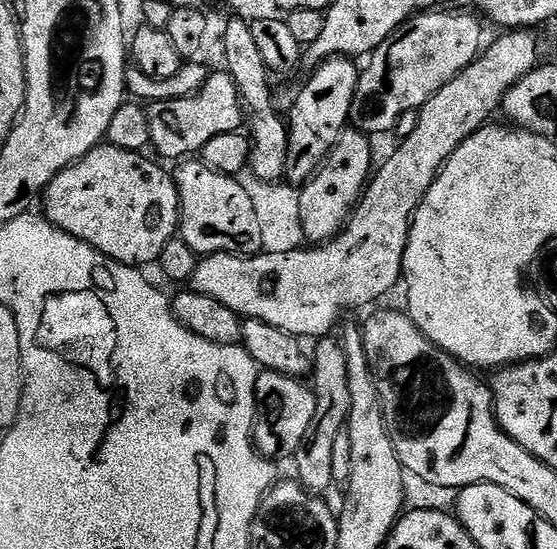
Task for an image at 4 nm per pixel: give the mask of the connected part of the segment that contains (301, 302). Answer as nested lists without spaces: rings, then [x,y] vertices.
[[[511,29],[500,35],[503,36],[491,48],[488,46],[478,59],[464,71],[457,73],[457,77],[453,77],[449,85],[441,85],[441,89],[437,89],[437,93],[433,93],[433,97],[429,97],[429,101],[425,101],[425,105],[419,108],[417,126],[413,128],[413,133],[399,139],[399,148],[380,167],[378,164],[358,207],[351,212],[346,227],[334,239],[322,245],[311,245],[306,249],[287,253],[263,251],[257,255],[217,253],[202,256],[191,278],[190,290],[205,293],[205,297],[213,297],[213,301],[221,301],[225,309],[233,309],[233,313],[243,319],[265,321],[265,325],[273,325],[296,337],[327,337],[334,332],[331,330],[338,325],[339,318],[346,311],[367,307],[370,303],[385,298],[395,286],[400,286],[411,220],[415,218],[415,210],[419,208],[425,193],[429,193],[433,181],[437,181],[441,169],[449,161],[449,157],[457,153],[460,145],[492,122],[491,114],[502,108],[503,98],[507,96],[509,89],[540,66],[539,39],[534,30]]]

